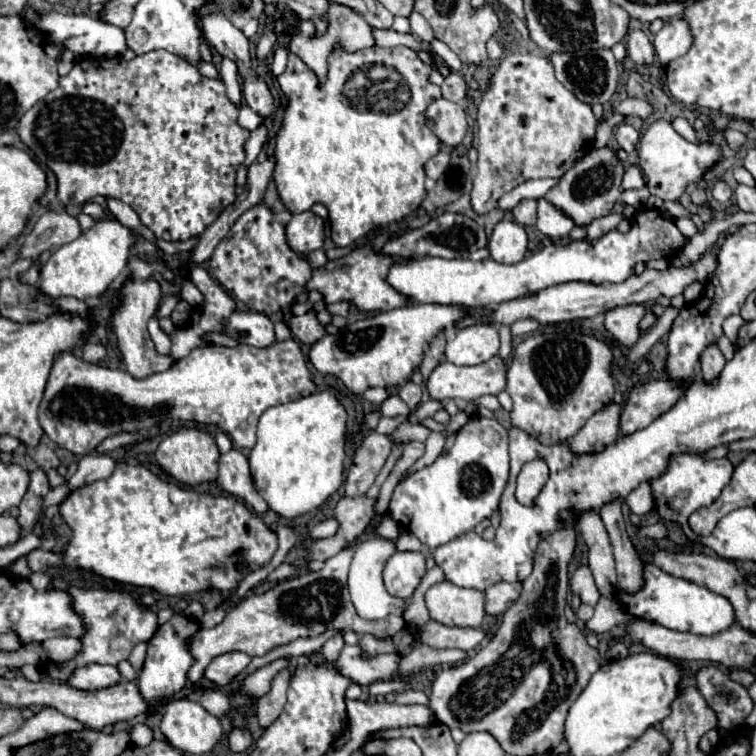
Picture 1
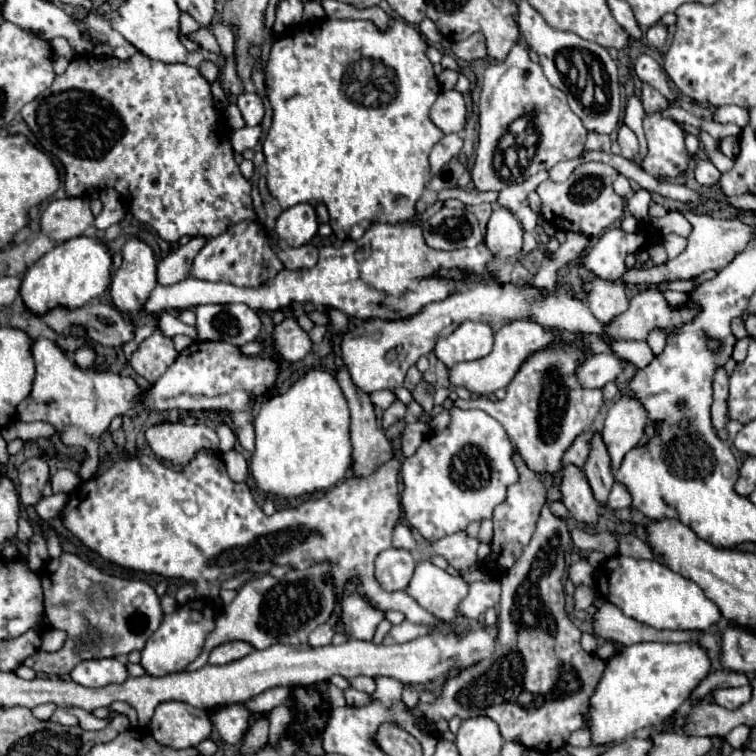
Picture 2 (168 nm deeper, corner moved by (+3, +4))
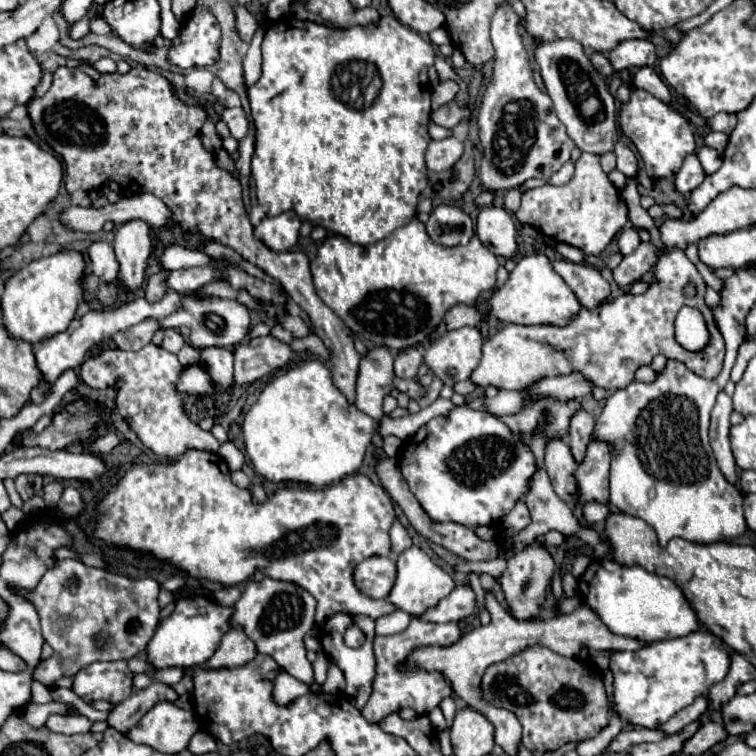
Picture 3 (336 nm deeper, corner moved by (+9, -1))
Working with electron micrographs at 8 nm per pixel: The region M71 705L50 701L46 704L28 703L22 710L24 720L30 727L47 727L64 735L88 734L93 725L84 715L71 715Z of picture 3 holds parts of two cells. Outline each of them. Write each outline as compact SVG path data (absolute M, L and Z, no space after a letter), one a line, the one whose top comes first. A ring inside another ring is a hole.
M50 701L50 703L46 704L37 704L30 702L28 706L23 708L22 714L30 727L40 728L45 726L48 716L52 714L67 715L70 710L72 710L71 705L66 703Z
M52 714L48 716L45 727L56 733L64 735L88 734L91 732L93 723L84 715L58 715Z

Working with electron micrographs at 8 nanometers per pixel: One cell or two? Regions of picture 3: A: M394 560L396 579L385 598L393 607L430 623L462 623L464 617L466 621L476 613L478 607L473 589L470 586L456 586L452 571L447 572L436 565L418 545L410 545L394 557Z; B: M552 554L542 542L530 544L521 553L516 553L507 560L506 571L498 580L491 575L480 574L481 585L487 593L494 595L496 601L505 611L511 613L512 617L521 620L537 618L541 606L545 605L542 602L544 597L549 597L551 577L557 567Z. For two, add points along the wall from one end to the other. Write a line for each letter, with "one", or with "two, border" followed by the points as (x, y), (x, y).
A: two, border (456, 587), (433, 606), (426, 608), (416, 615)
B: two, border (498, 580), (505, 596), (511, 612)

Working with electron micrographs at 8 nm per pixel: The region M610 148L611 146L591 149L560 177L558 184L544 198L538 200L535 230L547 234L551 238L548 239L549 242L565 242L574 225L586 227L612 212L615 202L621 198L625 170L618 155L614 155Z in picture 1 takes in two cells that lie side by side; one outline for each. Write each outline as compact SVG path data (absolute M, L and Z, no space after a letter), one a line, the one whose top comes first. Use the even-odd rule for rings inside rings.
M611 146L591 149L567 170L558 184L544 196L549 204L556 206L557 210L573 220L576 226L586 227L591 222L607 216L612 212L615 202L621 198L625 170L618 155L614 155L610 148Z
M538 200L535 230L541 230L549 236L549 242L565 242L568 240L569 232L574 228L573 220L557 210L556 206L549 204L547 200Z

